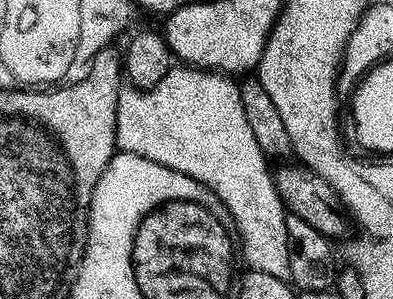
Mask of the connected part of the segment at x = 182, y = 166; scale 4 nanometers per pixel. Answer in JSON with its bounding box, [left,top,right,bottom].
[117,68,289,278]

